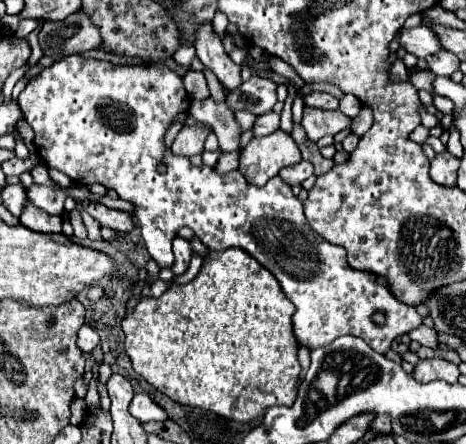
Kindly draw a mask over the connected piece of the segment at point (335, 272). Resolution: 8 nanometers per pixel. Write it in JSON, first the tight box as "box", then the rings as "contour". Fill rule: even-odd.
{"box":[17,55,423,355],"contour":[[[69,55],[67,59],[53,63],[33,77],[17,101],[23,111],[23,119],[35,131],[37,153],[49,169],[65,173],[77,185],[89,187],[93,183],[101,183],[107,189],[117,191],[121,199],[135,205],[133,215],[139,221],[145,247],[161,269],[169,269],[173,265],[171,241],[185,225],[195,231],[199,241],[209,251],[225,251],[229,247],[243,249],[275,275],[283,293],[297,307],[293,315],[293,331],[297,341],[301,345],[309,345],[309,349],[327,345],[341,335],[355,335],[361,337],[373,351],[385,355],[395,337],[409,333],[423,323],[415,307],[405,307],[399,303],[387,287],[375,283],[375,275],[351,269],[347,265],[345,249],[327,243],[309,227],[301,201],[293,195],[291,187],[283,179],[273,177],[263,187],[257,187],[247,183],[241,171],[229,171],[221,175],[213,167],[195,167],[187,157],[173,155],[173,151],[163,143],[163,135],[169,129],[173,117],[189,109],[189,95],[183,87],[183,79],[169,67],[113,65],[109,61]],[[159,163],[167,167],[165,173],[157,171]],[[377,311],[385,313],[383,325],[373,321]]]}

